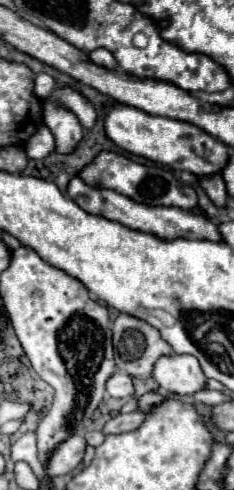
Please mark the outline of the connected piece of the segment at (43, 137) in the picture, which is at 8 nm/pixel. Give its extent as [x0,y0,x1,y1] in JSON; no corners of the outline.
[24,126,54,160]

